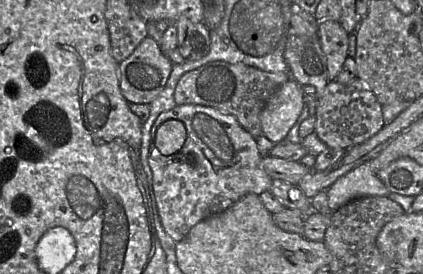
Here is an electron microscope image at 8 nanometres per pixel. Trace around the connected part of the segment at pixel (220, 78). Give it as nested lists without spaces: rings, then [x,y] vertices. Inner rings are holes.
[[[212,61],[181,76],[175,88],[174,100],[176,105],[199,104],[233,115],[247,132],[257,138],[263,135],[261,111],[287,80],[288,75],[284,72],[266,72],[242,63]]]

